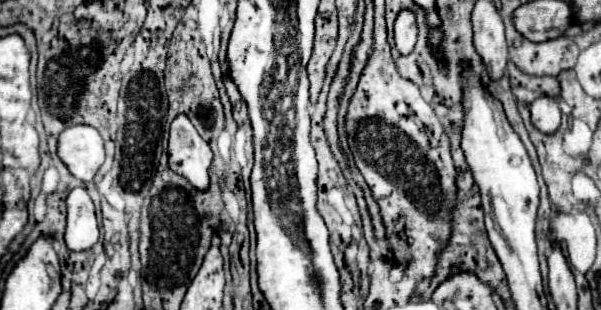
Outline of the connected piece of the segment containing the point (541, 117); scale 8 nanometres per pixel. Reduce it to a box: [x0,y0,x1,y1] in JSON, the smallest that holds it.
[529,96,561,134]

